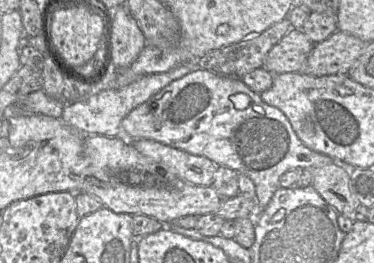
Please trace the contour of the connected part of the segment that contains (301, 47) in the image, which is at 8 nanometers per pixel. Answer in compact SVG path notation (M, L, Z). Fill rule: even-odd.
M291 28L267 53L262 68L272 74L300 72L314 45L302 29Z

